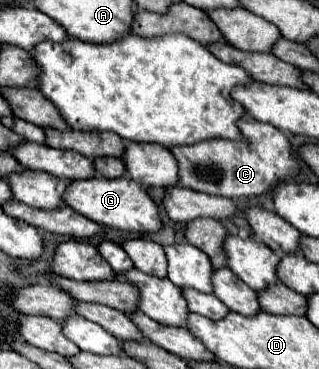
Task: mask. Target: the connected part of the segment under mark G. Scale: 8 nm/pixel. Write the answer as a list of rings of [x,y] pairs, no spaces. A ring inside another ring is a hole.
[[[95,175],[85,181],[81,179],[69,181],[65,189],[65,205],[105,227],[131,231],[131,233],[155,233],[161,229],[159,209],[155,201],[147,195],[147,191],[139,183],[135,183],[129,177],[105,179],[105,177]]]

